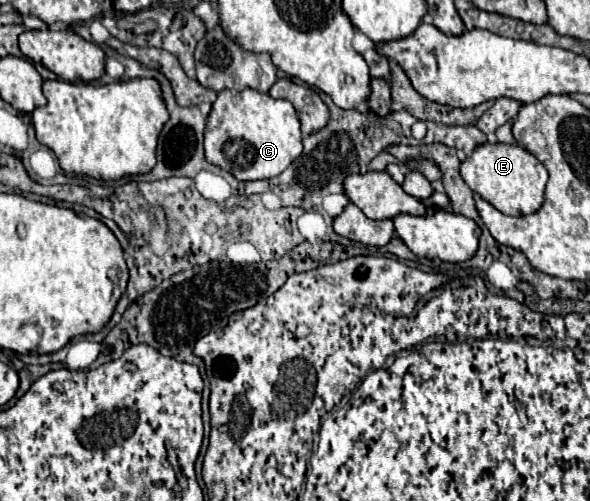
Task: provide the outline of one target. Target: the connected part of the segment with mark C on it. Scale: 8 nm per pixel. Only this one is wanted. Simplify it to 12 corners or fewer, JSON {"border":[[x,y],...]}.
{"border":[[222,90],[206,160],[238,180],[284,172],[302,154],[288,100]]}

